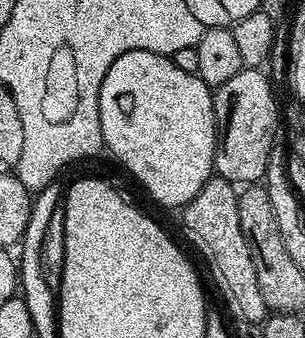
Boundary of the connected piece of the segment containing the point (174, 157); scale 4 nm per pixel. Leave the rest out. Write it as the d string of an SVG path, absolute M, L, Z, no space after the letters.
M141 50L126 52L122 56L118 56L118 60L114 60L114 64L110 64L110 72L106 72L106 80L102 80L102 88L98 96L98 112L107 153L112 153L144 185L145 192L160 206L184 207L187 202L194 200L194 196L198 196L198 192L202 192L202 188L208 183L209 178L213 177L212 161L216 155L216 117L212 107L212 95L213 91L197 74L182 72L182 68L178 68L178 64L174 64L171 57Z

